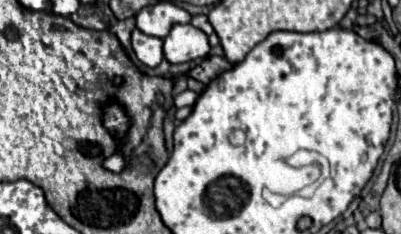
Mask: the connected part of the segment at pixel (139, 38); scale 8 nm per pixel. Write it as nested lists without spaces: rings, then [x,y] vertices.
[[[134,28],[134,32],[132,32],[132,48],[134,48],[138,60],[144,62],[150,68],[156,68],[164,58],[162,40],[152,38],[152,36],[144,34],[144,32],[140,32],[138,28]]]

